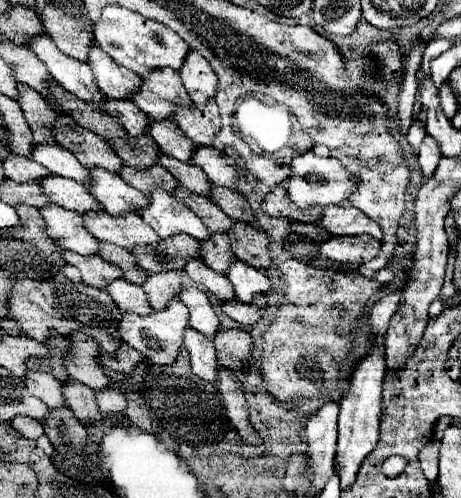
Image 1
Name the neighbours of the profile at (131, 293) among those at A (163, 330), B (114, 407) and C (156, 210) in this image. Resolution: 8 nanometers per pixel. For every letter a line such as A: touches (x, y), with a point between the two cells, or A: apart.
A: touches (138, 314)
B: apart
C: apart

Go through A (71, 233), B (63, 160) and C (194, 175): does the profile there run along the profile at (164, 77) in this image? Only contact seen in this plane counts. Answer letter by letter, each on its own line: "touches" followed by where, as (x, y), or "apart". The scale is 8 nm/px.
A: apart
B: apart
C: apart

